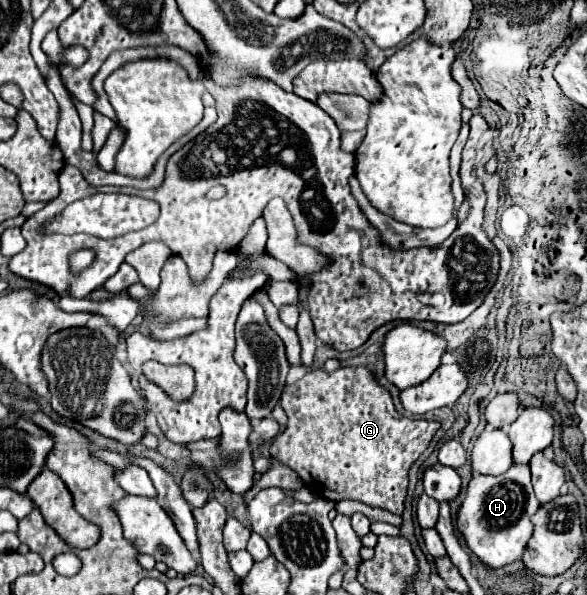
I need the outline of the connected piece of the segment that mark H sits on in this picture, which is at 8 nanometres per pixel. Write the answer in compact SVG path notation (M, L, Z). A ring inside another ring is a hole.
M513 464L499 476L475 474L457 514L457 530L465 536L467 546L479 556L481 562L489 568L501 568L521 558L533 534L531 516L539 506L541 504L535 498L527 464Z

